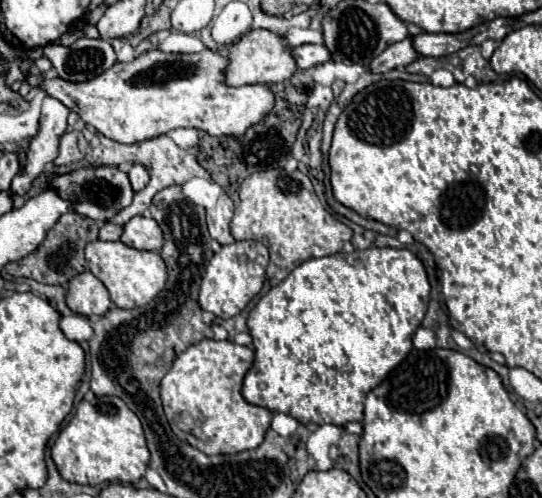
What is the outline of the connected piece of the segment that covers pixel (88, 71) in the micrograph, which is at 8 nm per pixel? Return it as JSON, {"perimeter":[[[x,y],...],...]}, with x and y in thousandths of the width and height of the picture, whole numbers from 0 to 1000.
{"perimeter":[[[148,76],[129,96],[92,88],[81,96],[81,112],[92,116],[107,153],[129,165],[166,161],[207,137],[214,124],[207,92],[185,76]]]}

